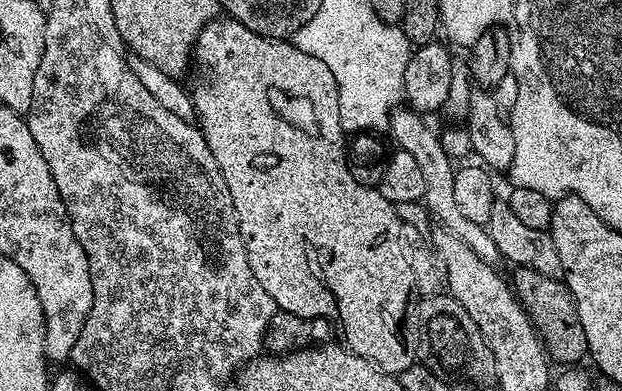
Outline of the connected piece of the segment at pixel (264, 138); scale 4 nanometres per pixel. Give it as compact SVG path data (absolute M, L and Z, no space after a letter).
M217 19L211 25L205 25L204 30L196 36L194 73L195 69L196 86L191 86L190 89L193 107L196 108L194 117L222 171L222 179L226 179L226 187L230 187L230 199L234 199L236 218L240 224L238 232L244 240L244 250L250 259L250 271L254 271L254 279L258 279L258 283L262 283L262 288L266 290L266 295L274 299L277 310L311 319L325 317L340 328L340 333L344 336L344 348L354 355L362 355L367 361L373 361L385 373L399 375L406 371L406 367L410 367L417 360L417 338L404 334L404 320L408 317L416 284L404 254L406 227L400 222L395 205L381 195L379 188L358 183L358 179L354 179L350 171L346 134L340 122L338 83L334 83L334 75L330 75L330 67L326 67L322 59L314 59L314 55L298 51L298 47L291 40L263 37L237 21Z

